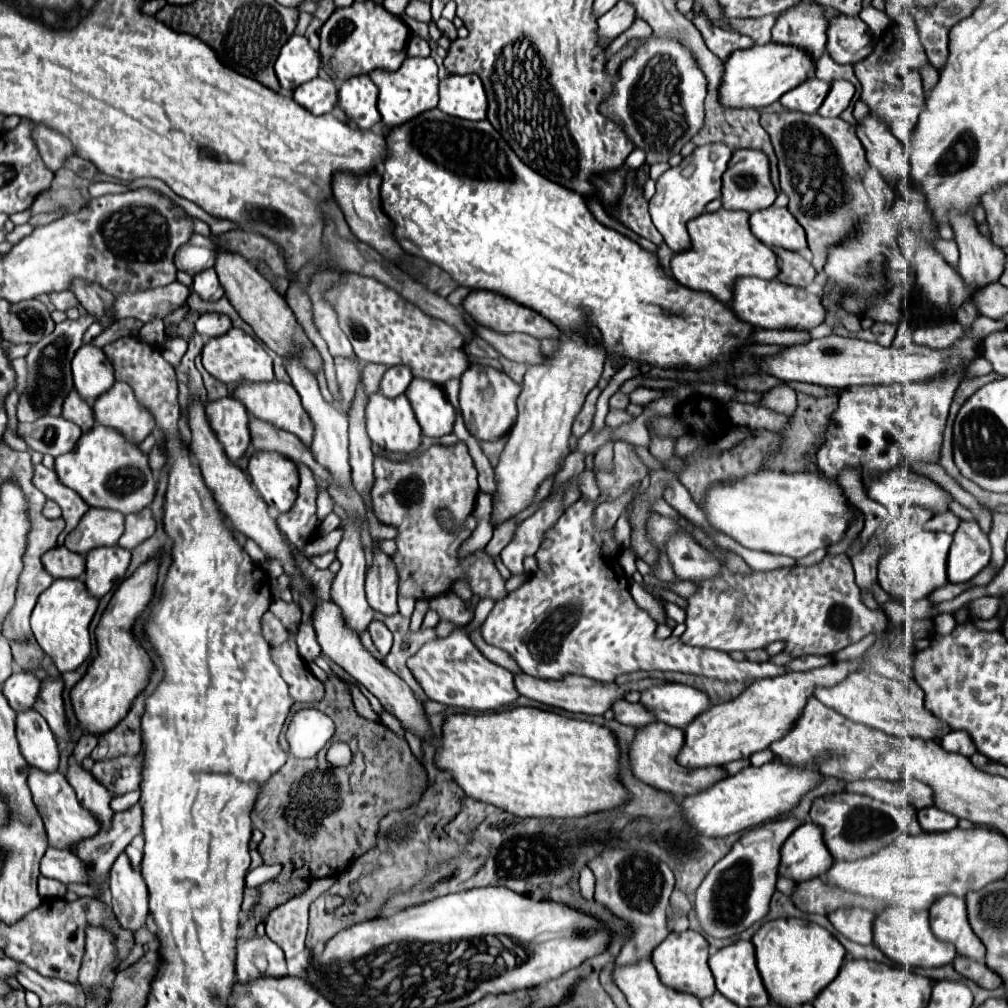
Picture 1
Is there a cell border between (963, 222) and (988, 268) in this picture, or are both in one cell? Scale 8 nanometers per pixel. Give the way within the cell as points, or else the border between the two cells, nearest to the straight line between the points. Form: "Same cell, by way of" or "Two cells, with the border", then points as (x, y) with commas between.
Same cell, by way of (987, 256)

